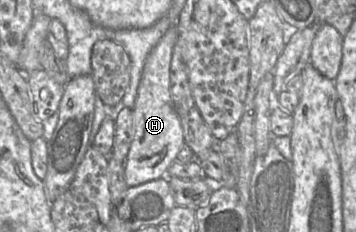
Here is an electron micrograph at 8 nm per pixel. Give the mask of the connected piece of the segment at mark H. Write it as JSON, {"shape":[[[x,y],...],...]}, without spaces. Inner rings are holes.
{"shape":[[[171,26],[151,50],[144,62],[135,103],[132,107],[134,138],[124,161],[124,177],[128,187],[166,176],[168,167],[176,160],[178,151],[184,143],[182,125],[170,94],[170,64],[177,41],[177,34],[177,27]]]}

